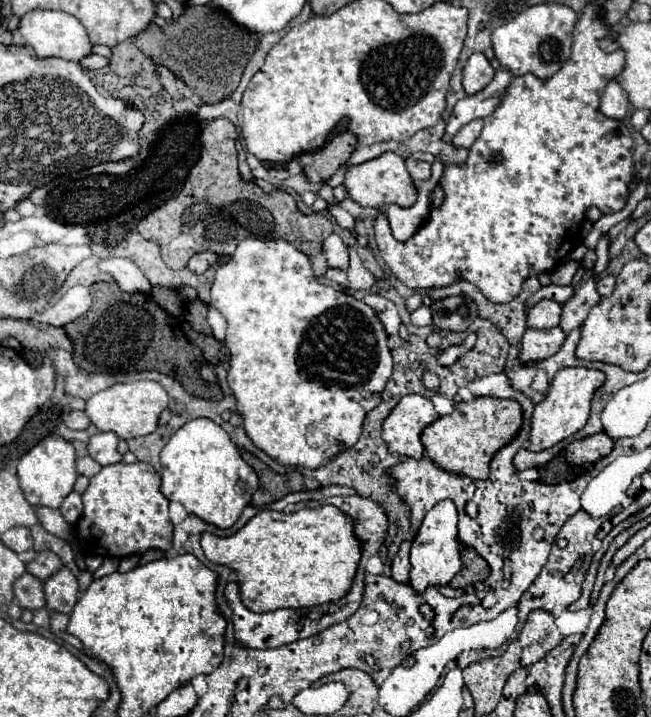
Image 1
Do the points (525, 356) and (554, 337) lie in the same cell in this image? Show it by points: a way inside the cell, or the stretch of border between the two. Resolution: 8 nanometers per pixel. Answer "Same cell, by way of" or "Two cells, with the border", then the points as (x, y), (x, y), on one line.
Same cell, by way of (535, 339)

